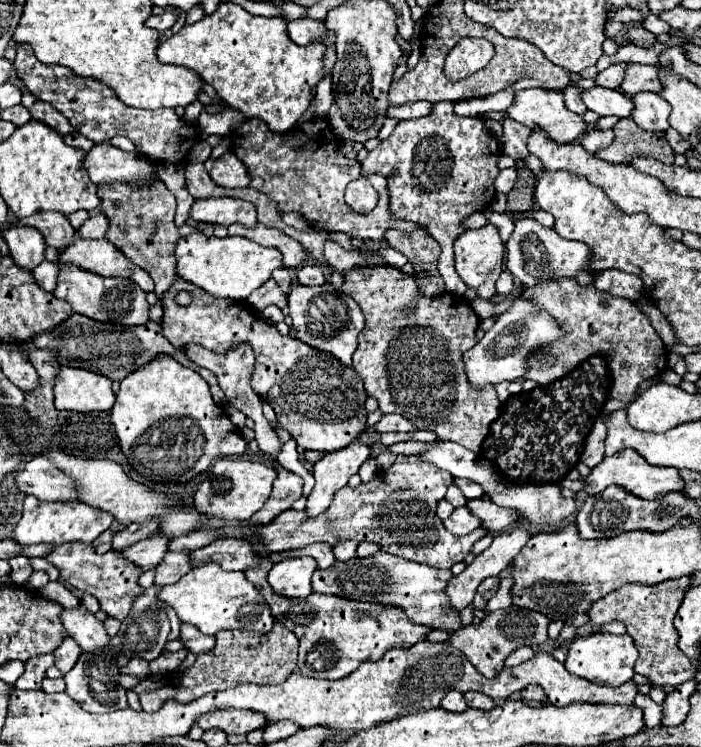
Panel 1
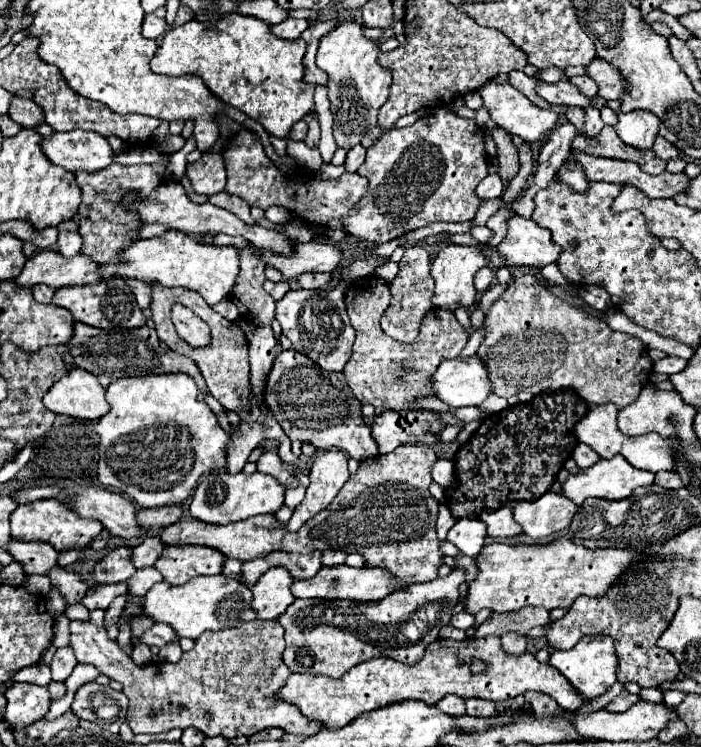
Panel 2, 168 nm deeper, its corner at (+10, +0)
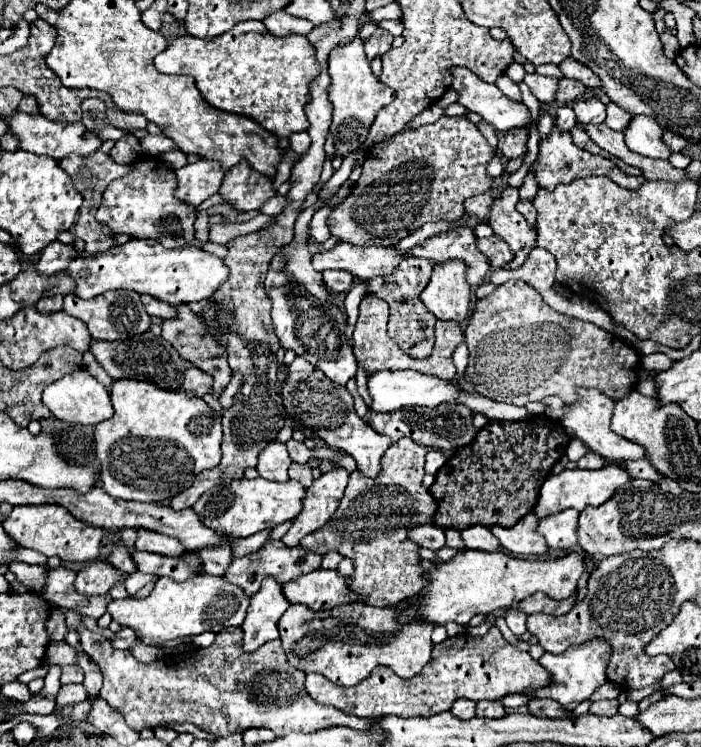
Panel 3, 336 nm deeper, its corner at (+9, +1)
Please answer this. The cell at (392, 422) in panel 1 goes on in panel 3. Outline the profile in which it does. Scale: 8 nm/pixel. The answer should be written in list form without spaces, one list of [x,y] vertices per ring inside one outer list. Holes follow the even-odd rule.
[[[454,404],[454,406],[436,406],[436,408],[428,408],[426,414],[420,414],[416,410],[406,412],[406,410],[396,410],[390,414],[382,414],[382,412],[372,412],[368,418],[368,424],[378,432],[388,436],[392,442],[400,440],[402,436],[412,438],[418,444],[424,444],[428,448],[436,448],[436,450],[450,450],[450,448],[460,448],[466,446],[474,440],[476,428],[472,426],[472,410],[462,406],[462,404]]]

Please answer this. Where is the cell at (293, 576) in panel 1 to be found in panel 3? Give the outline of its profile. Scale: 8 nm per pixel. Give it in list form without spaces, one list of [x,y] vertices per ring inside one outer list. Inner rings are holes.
[[[268,576],[260,590],[252,596],[246,620],[242,624],[246,652],[254,652],[264,642],[278,638],[278,620],[288,610],[288,606],[290,602],[284,598],[282,584]]]

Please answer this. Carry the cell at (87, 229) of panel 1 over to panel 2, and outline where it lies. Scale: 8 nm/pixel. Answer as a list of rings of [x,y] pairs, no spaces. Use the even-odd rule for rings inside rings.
[[[61,231],[59,233],[59,239],[57,239],[57,251],[63,255],[63,257],[73,257],[77,255],[81,249],[81,235],[75,231],[75,233],[69,233],[69,231]]]

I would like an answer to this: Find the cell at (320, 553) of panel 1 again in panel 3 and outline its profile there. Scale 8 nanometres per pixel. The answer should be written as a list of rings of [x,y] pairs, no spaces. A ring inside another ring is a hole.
[[[268,540],[260,550],[252,552],[252,554],[246,554],[242,558],[236,558],[232,564],[230,564],[230,570],[226,572],[226,578],[240,586],[248,596],[256,594],[258,588],[260,588],[260,582],[266,578],[266,576],[274,576],[276,580],[280,582],[288,582],[290,578],[298,578],[298,576],[304,576],[308,572],[314,572],[318,570],[322,564],[322,556],[318,554],[312,554],[312,552],[306,552],[302,548],[288,548],[284,546],[280,540]]]

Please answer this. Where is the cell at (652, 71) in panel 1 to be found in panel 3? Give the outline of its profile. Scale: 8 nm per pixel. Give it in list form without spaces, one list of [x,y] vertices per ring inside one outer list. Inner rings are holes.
[[[568,58],[566,62],[562,62],[562,64],[560,64],[560,70],[562,70],[562,74],[564,74],[566,78],[580,80],[584,86],[588,86],[588,88],[592,88],[592,90],[602,86],[600,78],[598,78],[588,66],[584,66],[582,62],[576,62],[574,58]]]

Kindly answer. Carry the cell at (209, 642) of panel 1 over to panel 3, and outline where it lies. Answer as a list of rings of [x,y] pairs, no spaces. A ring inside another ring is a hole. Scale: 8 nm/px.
[[[122,628],[122,630],[112,638],[112,646],[114,646],[114,648],[122,648],[122,650],[126,650],[126,648],[138,644],[138,642],[140,642],[140,640],[138,640],[138,636],[136,636],[136,632],[134,632],[132,628]]]

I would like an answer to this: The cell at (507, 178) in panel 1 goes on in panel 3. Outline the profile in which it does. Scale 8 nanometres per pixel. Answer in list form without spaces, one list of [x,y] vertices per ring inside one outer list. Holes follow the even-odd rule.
[[[492,190],[468,198],[468,200],[464,202],[466,214],[478,216],[478,218],[484,218],[484,220],[486,220],[486,216],[490,216],[490,208],[492,208],[492,204],[494,204],[494,198],[496,198],[496,196],[494,196]]]

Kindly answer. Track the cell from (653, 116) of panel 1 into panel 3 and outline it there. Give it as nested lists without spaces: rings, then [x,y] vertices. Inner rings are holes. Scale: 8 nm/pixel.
[[[634,116],[622,134],[626,138],[626,146],[636,154],[662,160],[668,160],[672,154],[670,148],[666,148],[662,142],[662,128],[650,116]]]

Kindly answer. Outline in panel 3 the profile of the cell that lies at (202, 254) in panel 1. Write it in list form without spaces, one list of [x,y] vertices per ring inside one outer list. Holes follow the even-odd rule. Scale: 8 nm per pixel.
[[[132,238],[126,244],[110,248],[108,252],[84,254],[80,252],[66,270],[76,280],[76,296],[94,298],[108,290],[124,288],[138,294],[150,294],[172,306],[180,302],[200,302],[212,298],[220,284],[226,282],[230,270],[224,260],[196,246],[182,246],[168,250],[156,240]]]

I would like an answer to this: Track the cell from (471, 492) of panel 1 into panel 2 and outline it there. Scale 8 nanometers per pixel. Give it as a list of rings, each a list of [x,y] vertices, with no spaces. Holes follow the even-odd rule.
[[[439,457],[439,461],[431,467],[431,477],[435,483],[439,483],[441,487],[449,487],[455,481],[453,475],[453,463],[445,457]]]

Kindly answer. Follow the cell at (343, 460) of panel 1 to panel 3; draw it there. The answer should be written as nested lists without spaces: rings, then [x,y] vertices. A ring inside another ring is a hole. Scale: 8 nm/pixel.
[[[342,466],[330,472],[324,472],[320,478],[316,478],[302,500],[304,504],[302,512],[296,516],[294,524],[284,534],[282,542],[286,546],[298,546],[298,542],[306,534],[326,524],[332,518],[334,510],[338,508],[338,502],[344,494],[346,484],[348,484],[348,472]]]

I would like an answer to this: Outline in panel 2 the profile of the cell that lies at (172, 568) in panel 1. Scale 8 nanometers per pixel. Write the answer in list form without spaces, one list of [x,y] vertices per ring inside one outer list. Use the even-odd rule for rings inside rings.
[[[145,567],[145,569],[137,569],[127,583],[127,589],[129,589],[129,595],[139,595],[143,597],[155,583],[163,581],[163,575],[155,569],[155,567]]]

